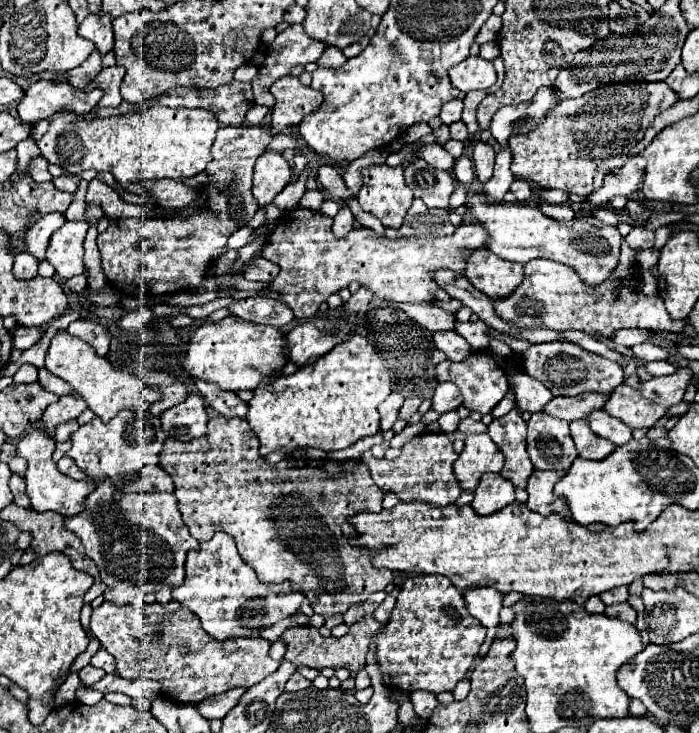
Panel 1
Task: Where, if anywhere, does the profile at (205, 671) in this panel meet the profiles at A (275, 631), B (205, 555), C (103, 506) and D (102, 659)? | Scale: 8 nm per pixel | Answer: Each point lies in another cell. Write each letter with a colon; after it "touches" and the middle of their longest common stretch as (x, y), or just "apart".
A: touches (265, 638)
B: touches (225, 639)
C: touches (119, 605)
D: touches (112, 657)

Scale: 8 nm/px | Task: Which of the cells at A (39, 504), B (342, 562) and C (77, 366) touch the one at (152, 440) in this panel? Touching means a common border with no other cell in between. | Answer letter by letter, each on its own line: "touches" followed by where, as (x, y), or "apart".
A: touches (89, 482)
B: touches (170, 477)
C: touches (117, 413)

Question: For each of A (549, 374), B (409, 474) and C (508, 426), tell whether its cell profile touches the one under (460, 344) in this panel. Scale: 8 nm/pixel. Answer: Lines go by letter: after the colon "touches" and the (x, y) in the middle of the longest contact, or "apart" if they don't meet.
A: apart
B: apart
C: apart

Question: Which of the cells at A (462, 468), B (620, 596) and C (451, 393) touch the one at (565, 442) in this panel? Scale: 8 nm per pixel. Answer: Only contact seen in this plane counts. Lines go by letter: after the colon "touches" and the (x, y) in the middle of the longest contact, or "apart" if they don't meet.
A: apart
B: apart
C: apart

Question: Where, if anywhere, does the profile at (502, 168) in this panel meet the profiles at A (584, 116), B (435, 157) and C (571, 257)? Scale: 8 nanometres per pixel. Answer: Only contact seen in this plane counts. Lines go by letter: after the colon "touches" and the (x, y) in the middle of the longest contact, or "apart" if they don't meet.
A: touches (511, 161)
B: apart
C: touches (492, 199)

